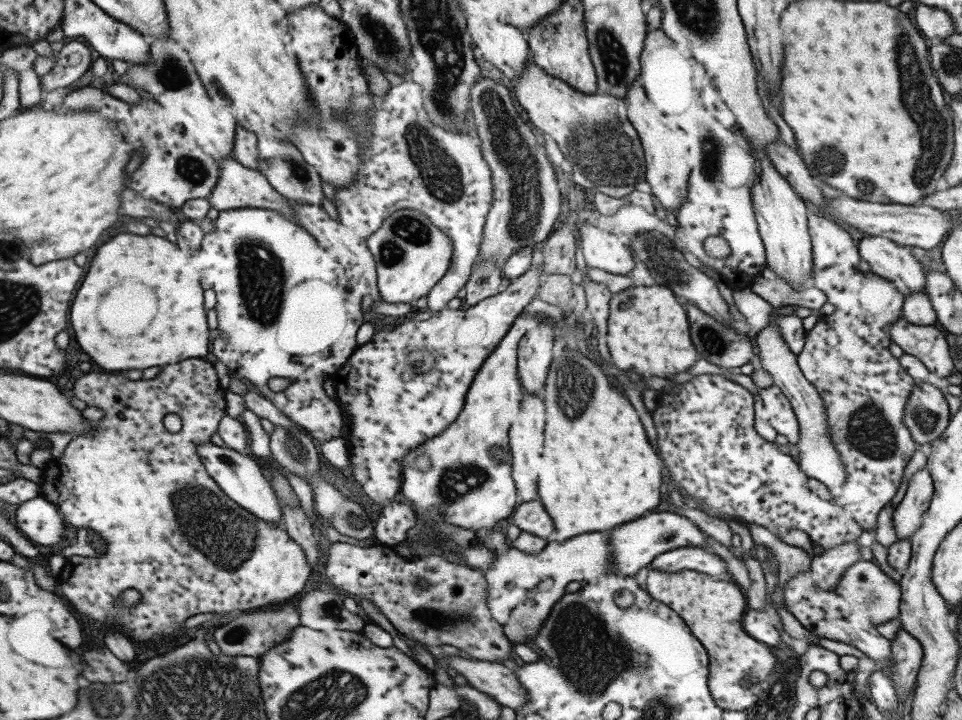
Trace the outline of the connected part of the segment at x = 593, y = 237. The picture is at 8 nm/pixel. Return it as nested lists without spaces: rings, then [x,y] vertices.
[[[587,223],[580,224],[578,241],[587,266],[623,275],[635,266],[630,249],[624,246],[618,236],[602,228]]]

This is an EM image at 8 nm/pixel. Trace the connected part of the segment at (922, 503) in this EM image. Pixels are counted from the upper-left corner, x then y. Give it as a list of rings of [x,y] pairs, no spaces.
[[[925,468],[912,475],[904,498],[894,509],[892,516],[898,539],[910,539],[920,528],[925,512],[929,509],[933,492],[931,474]]]

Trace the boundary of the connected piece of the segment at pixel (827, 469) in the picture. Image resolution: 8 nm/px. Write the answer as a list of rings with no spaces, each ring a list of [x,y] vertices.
[[[769,314],[769,324],[767,324],[757,334],[758,345],[756,346],[759,347],[762,368],[764,368],[764,370],[772,376],[773,384],[778,386],[778,388],[782,391],[782,394],[784,394],[784,396],[790,401],[792,410],[797,418],[800,433],[800,442],[797,443],[797,452],[799,453],[798,456],[800,458],[800,470],[804,472],[805,476],[808,478],[819,480],[828,487],[828,490],[834,494],[833,500],[831,501],[833,504],[846,507],[847,499],[843,494],[844,486],[842,484],[846,482],[845,478],[847,472],[844,461],[842,460],[840,453],[836,450],[836,447],[834,447],[834,444],[832,444],[832,438],[830,438],[831,432],[829,431],[828,415],[824,406],[823,398],[816,390],[816,387],[803,375],[803,372],[800,370],[797,363],[797,355],[792,353],[788,345],[784,343],[784,339],[782,339],[782,335],[780,335],[778,327],[771,324],[770,316],[771,314]]]

